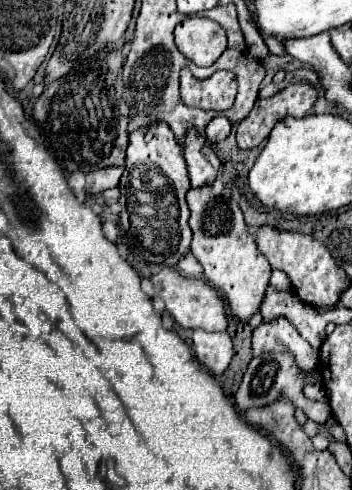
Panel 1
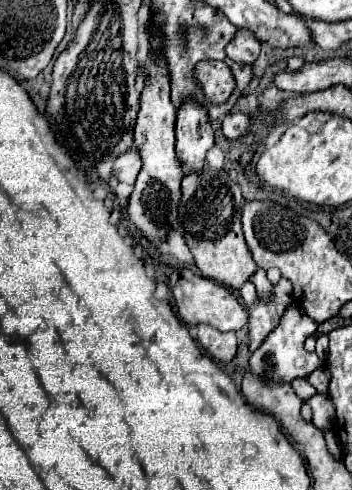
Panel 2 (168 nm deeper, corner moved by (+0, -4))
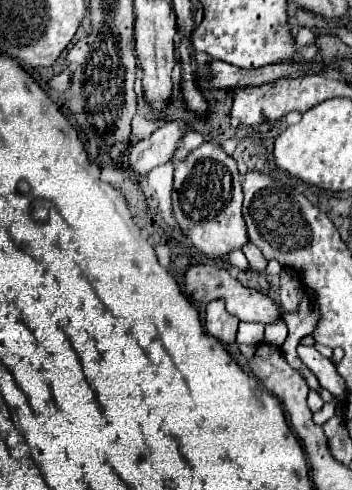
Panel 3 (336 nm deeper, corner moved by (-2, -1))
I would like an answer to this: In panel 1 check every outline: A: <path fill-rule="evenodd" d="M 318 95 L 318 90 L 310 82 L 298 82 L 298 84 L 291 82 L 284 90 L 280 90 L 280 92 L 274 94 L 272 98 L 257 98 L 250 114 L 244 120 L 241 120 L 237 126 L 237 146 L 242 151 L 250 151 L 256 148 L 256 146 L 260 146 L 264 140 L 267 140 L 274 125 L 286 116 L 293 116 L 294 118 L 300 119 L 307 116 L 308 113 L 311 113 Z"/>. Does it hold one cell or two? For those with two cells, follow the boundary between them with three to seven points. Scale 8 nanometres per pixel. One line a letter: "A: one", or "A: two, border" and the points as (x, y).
A: one

